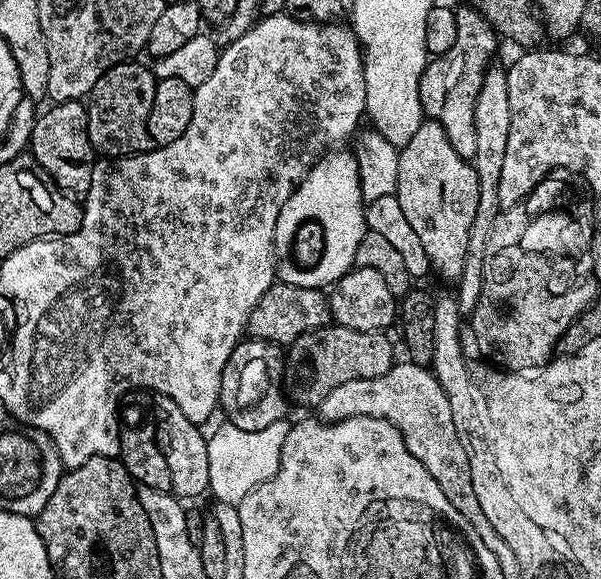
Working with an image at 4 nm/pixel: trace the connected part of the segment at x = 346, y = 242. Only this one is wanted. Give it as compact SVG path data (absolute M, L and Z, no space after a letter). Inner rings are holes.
M333 149L316 162L310 169L310 174L305 177L301 185L294 190L294 194L284 203L280 215L276 219L276 231L274 232L274 252L278 258L276 261L276 277L283 285L295 285L296 287L308 287L309 289L325 290L327 287L339 281L343 275L355 268L356 247L360 247L360 239L368 232L366 228L366 207L361 193L360 175L357 171L355 154L345 149ZM305 221L315 221L322 228L322 254L315 265L297 265L292 258L286 257L290 253L290 244L298 233L298 228Z

